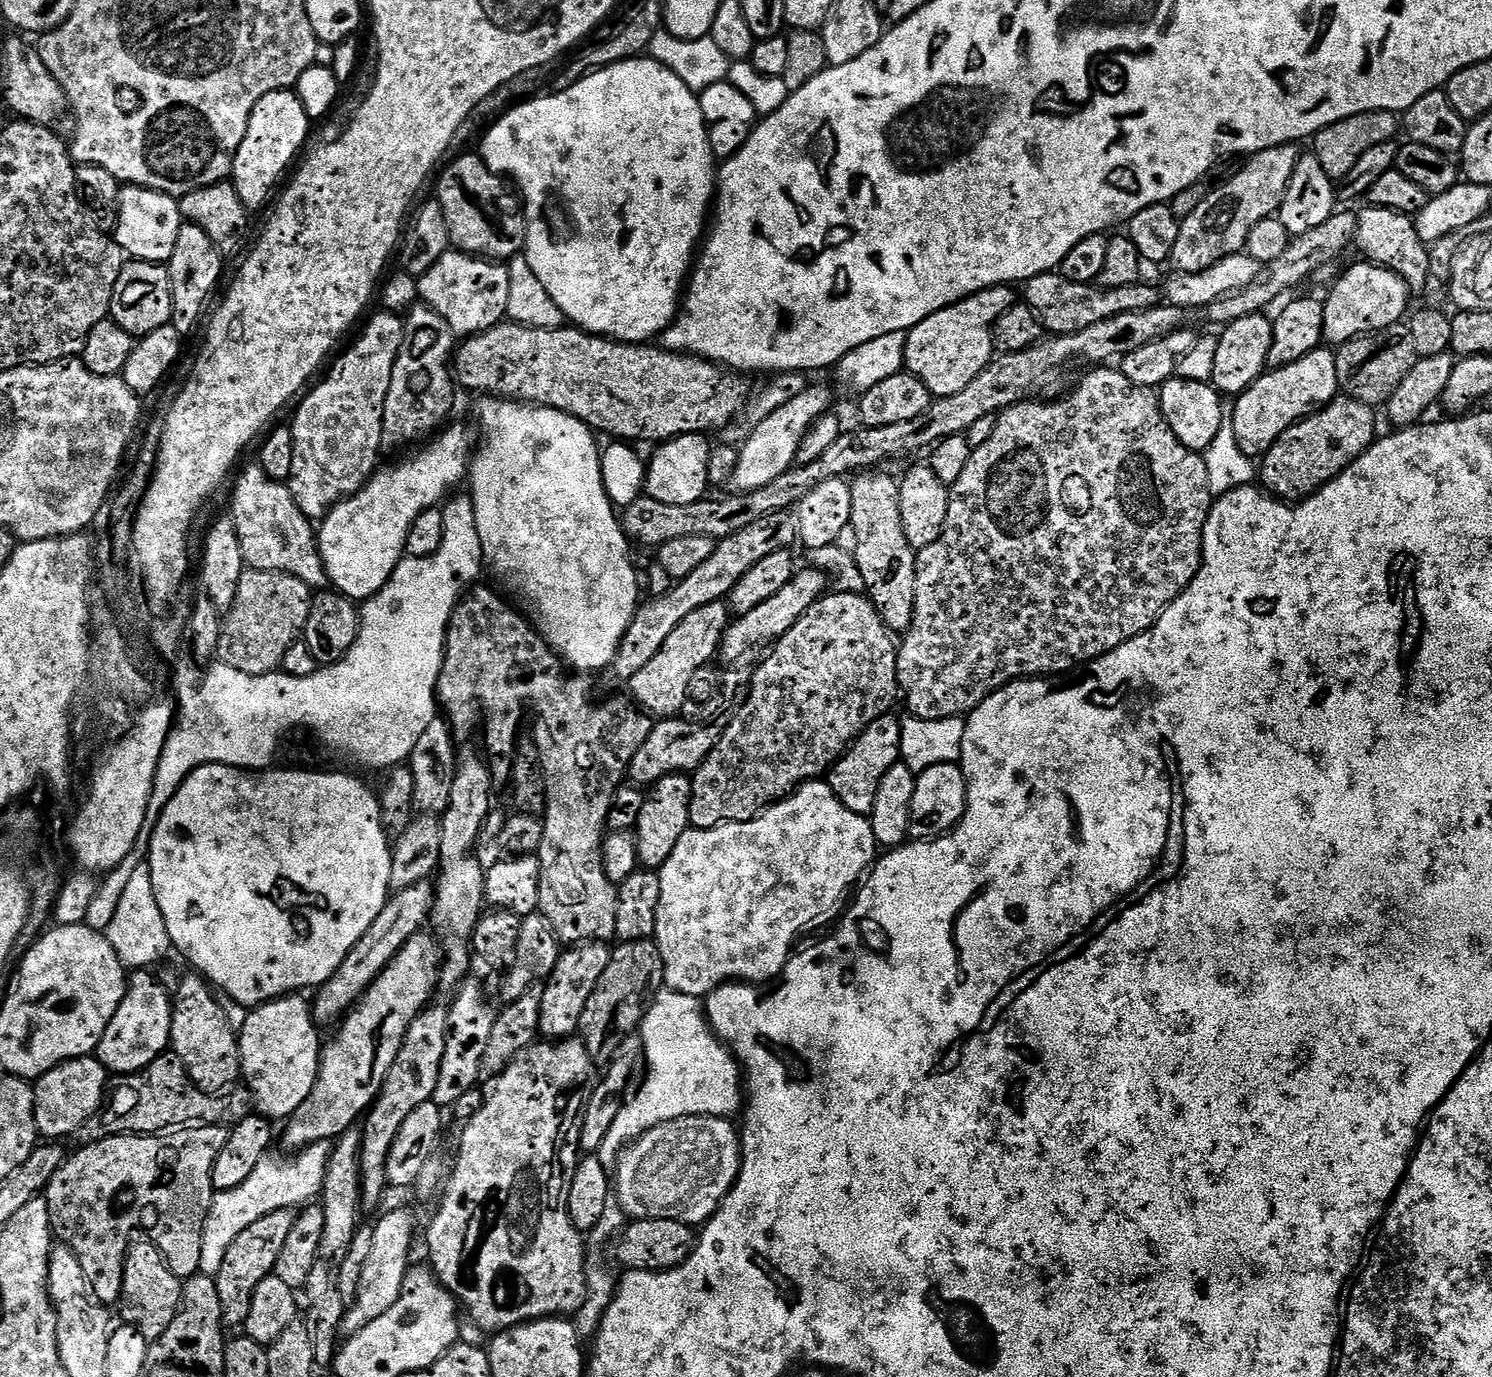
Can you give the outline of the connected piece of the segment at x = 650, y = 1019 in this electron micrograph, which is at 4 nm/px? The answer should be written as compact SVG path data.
M671 990L657 992L656 999L647 1005L638 1035L644 1042L646 1071L640 1087L631 1093L628 1103L622 1106L622 1114L614 1118L614 1126L610 1126L610 1134L606 1134L600 1147L599 1158L603 1164L609 1166L615 1165L625 1145L662 1122L670 1122L683 1116L732 1118L735 1117L736 1111L736 1115L741 1111L746 1100L742 1091L742 1069L736 1057L721 1044L708 1027L705 1009L697 997Z

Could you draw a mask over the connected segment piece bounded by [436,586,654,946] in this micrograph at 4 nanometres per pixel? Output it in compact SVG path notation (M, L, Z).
M481 586L473 587L471 590L464 593L460 603L457 604L454 610L452 623L448 626L448 640L444 644L444 661L442 662L440 677L436 683L436 695L438 697L439 707L446 717L448 725L452 728L452 735L456 737L457 741L464 742L467 741L464 739L466 739L476 728L476 719L480 716L479 710L476 709L476 704L480 704L481 710L484 711L484 720L488 723L489 753L487 752L487 755L490 757L492 778L497 785L507 785L512 774L512 761L515 757L518 743L518 735L516 736L516 719L519 718L520 711L523 710L524 704L532 704L533 710L536 711L536 733L534 733L534 739L536 741L536 749L540 752L540 763L546 777L546 791L548 794L544 837L540 843L540 850L538 853L540 857L540 906L538 910L548 919L550 926L554 926L556 936L560 939L561 945L575 946L577 944L587 944L589 940L611 941L611 939L616 936L616 923L618 922L618 888L617 885L610 882L610 878L606 878L606 870L602 866L602 846L604 845L604 837L606 835L608 815L612 813L612 799L614 798L614 794L619 790L621 784L625 783L630 762L634 758L634 754L638 754L638 746L642 746L642 742L646 742L646 738L650 734L650 730L654 723L653 717L627 699L625 699L626 701L604 700L601 704L592 704L592 684L588 681L591 679L584 674L570 674L564 661L557 656L552 645L548 644L543 636L537 632L536 625L532 623L527 615L521 614L515 607L512 609L511 606L503 600L503 598L505 599L503 595L500 595L501 597L495 596L490 589L480 587Z

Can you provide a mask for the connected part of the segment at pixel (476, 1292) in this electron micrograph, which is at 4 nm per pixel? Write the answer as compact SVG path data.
M565 1038L563 1040L555 1041L555 1043L533 1042L529 1044L528 1047L523 1048L523 1050L513 1058L511 1064L507 1064L501 1072L495 1073L494 1080L496 1080L496 1085L494 1085L490 1090L487 1089L484 1097L484 1104L463 1125L464 1133L460 1136L460 1157L457 1158L456 1165L454 1165L453 1168L451 1165L450 1175L447 1177L446 1185L443 1187L442 1195L439 1197L439 1200L441 1199L440 1209L433 1214L432 1221L428 1224L428 1256L432 1259L432 1261L430 1261L430 1267L432 1271L435 1272L441 1284L443 1284L444 1287L446 1287L455 1296L456 1300L462 1305L463 1311L468 1311L469 1314L472 1315L486 1331L488 1331L488 1334L505 1332L507 1328L513 1328L519 1324L527 1324L530 1320L556 1318L561 1314L575 1314L579 1312L581 1306L583 1306L586 1302L586 1298L588 1297L588 1273L590 1271L590 1263L588 1264L587 1258L584 1257L585 1237L576 1229L574 1222L570 1222L570 1214L568 1213L568 1181L574 1178L574 1170L578 1163L578 1157L581 1155L580 1131L582 1130L582 1122L584 1121L584 1115L588 1109L588 1103L592 1097L592 1092L596 1088L596 1081L598 1079L598 1068L595 1068L595 1066L592 1065L592 1060L594 1060L593 1053L589 1052L588 1045L580 1038Z

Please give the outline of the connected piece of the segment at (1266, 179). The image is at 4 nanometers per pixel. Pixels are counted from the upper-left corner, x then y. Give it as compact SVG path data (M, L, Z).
M1295 143L1279 144L1261 152L1251 153L1248 160L1228 181L1221 183L1190 214L1180 221L1178 242L1174 245L1171 267L1177 273L1201 272L1214 266L1222 258L1243 253L1248 247L1250 230L1258 226L1266 218L1279 213L1286 186L1290 186L1290 178L1294 174L1294 166L1298 166L1302 152Z

